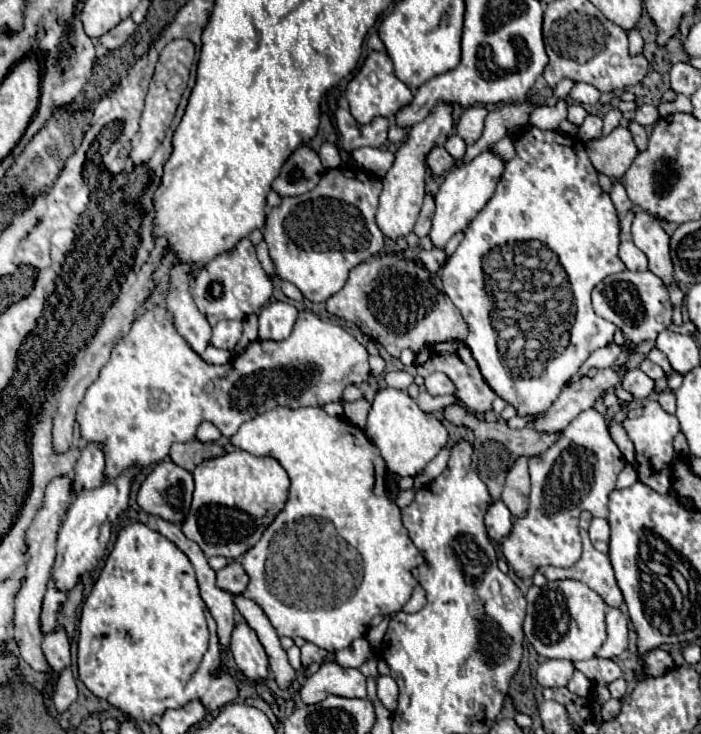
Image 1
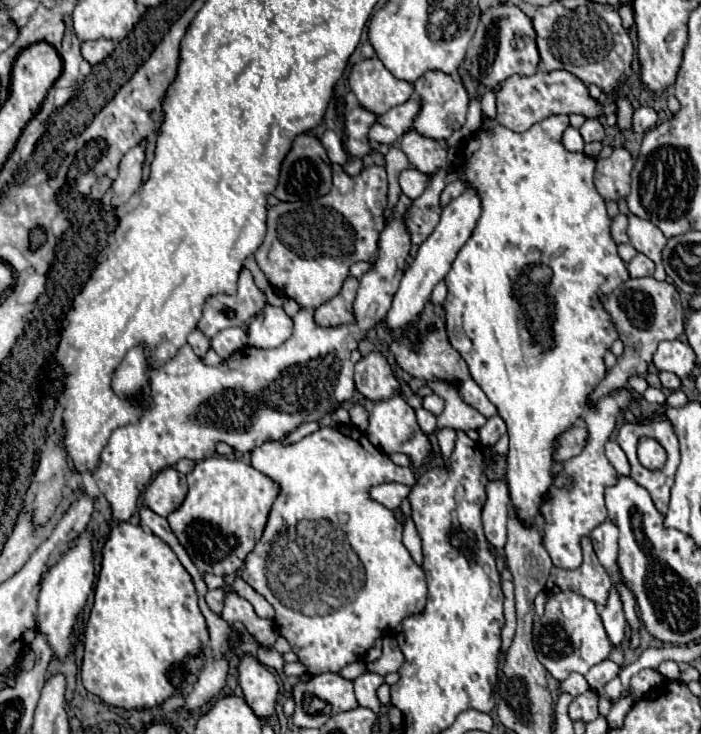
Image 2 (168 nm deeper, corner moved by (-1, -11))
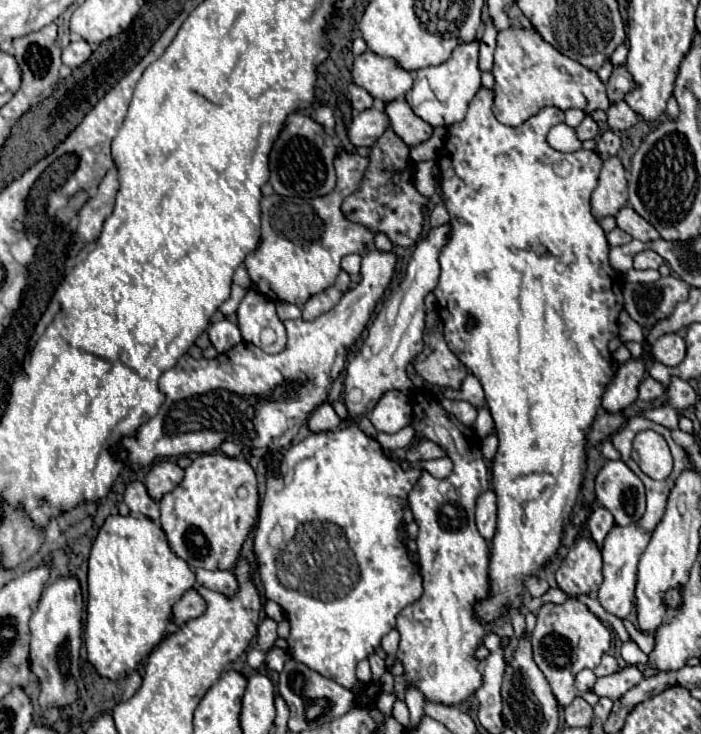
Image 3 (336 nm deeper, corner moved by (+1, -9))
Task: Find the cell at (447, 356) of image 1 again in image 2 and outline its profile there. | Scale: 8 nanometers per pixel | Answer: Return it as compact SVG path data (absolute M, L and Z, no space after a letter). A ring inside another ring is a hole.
M428 381L426 385L446 401L444 411L438 415L438 429L452 427L456 431L468 431L468 429L480 429L488 421L482 413L478 413L472 405L468 405L460 397L456 383Z

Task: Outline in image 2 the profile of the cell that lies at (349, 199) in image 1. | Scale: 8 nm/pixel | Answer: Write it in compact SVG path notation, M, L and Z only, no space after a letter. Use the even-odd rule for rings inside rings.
M334 165L334 185L328 195L316 201L278 203L268 209L268 233L256 261L268 281L286 297L294 299L300 307L318 309L322 303L334 299L342 289L342 283L350 275L350 267L358 261L370 261L378 251L378 235L384 227L384 211L388 205L388 177L384 167L368 167L360 175L350 177L340 165Z

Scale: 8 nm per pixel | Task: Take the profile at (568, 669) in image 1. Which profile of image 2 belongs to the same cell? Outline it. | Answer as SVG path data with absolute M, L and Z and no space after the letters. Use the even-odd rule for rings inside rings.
M570 673L564 681L560 681L560 691L562 693L570 693L570 695L580 695L584 691L588 691L588 683L580 673Z

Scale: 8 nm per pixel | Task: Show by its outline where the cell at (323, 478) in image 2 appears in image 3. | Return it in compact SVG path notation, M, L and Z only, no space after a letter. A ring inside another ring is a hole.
M349 423L348 427L336 432L311 433L304 441L286 449L284 457L278 461L278 467L274 465L274 471L270 471L270 475L266 477L266 493L262 499L262 507L260 507L260 515L258 515L258 529L256 529L256 537L254 537L254 553L256 553L256 561L258 561L260 581L264 587L264 597L270 601L276 601L284 609L286 619L290 621L292 629L290 629L290 637L286 639L288 653L296 661L308 665L310 669L318 671L320 675L336 681L338 685L344 685L346 689L352 689L358 683L356 673L354 673L356 665L362 659L368 659L372 653L376 653L376 649L380 647L380 639L390 629L394 629L396 615L400 613L400 609L414 603L422 595L420 573L412 565L404 543L398 537L398 527L402 521L402 513L408 507L410 489L412 489L412 485L408 479L408 473L396 461L386 459L382 455L380 443L376 439L368 437L366 433L362 433L356 423Z

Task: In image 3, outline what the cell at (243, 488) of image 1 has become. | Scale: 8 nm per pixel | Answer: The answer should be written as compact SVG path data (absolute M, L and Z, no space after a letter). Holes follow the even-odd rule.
M202 453L184 469L182 483L162 497L162 529L172 551L190 567L232 569L258 517L254 469L222 453Z

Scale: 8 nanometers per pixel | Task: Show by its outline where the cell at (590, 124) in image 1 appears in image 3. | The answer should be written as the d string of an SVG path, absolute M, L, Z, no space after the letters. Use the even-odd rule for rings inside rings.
M586 115L586 119L576 127L576 133L578 133L580 141L596 139L598 137L598 125L596 125L596 121L590 115Z

